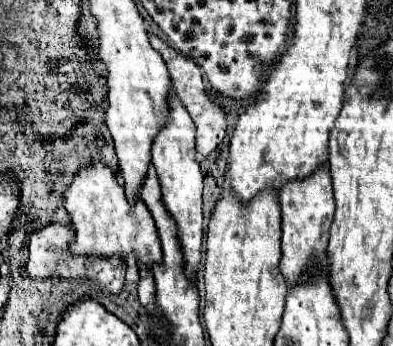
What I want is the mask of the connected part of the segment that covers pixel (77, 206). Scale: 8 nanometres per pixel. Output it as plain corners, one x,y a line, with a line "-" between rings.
103,164
87,166
75,176
73,184
65,192
65,208
75,226
75,244
71,244
73,256
99,256
99,258
119,258
123,262
139,260
143,264
155,264
163,258
161,242
157,236
151,212
139,200
131,206
125,198
123,186

